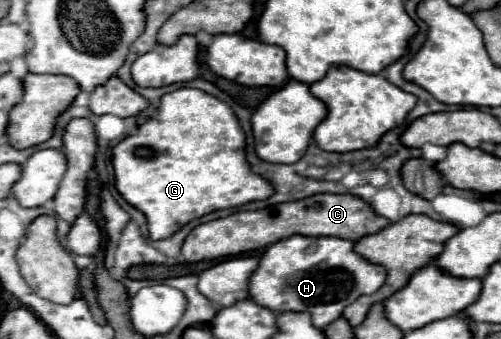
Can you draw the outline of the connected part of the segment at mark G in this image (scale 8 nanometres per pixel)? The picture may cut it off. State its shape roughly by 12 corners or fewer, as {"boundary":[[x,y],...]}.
{"boundary":[[193,88],[113,148],[151,240],[267,200],[223,100]]}

